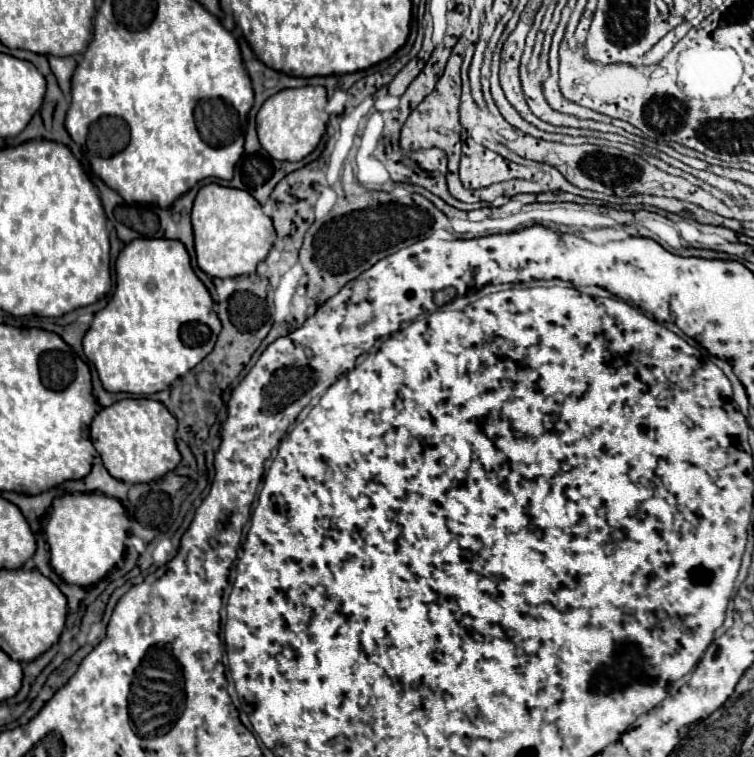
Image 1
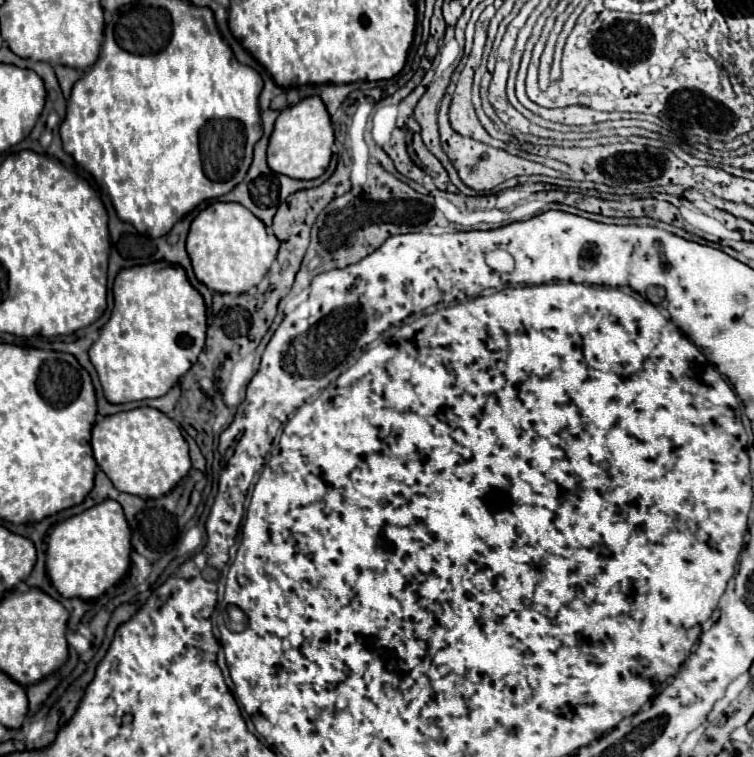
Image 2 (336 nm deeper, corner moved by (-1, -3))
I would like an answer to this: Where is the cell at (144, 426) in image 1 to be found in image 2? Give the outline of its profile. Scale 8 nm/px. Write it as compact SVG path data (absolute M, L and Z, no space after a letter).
M137 407L95 423L91 445L97 465L111 483L119 491L139 497L161 497L169 493L191 469L189 447L179 427L173 419L153 407Z

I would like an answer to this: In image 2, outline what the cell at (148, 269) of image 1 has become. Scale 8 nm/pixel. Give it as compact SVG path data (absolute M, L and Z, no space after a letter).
M169 261L121 269L113 283L113 297L113 313L89 349L105 399L127 403L163 397L197 363L203 351L205 301L189 283L185 269Z

